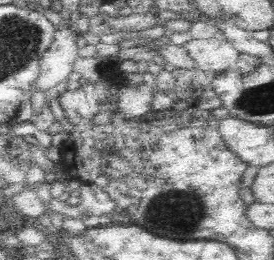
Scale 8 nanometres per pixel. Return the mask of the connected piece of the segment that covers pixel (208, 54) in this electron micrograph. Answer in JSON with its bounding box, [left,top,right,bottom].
[182,35,240,75]

